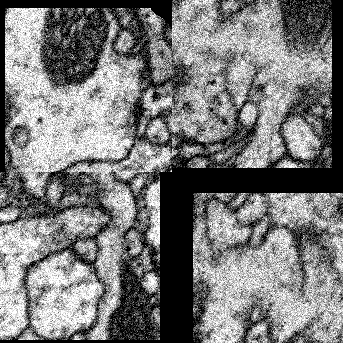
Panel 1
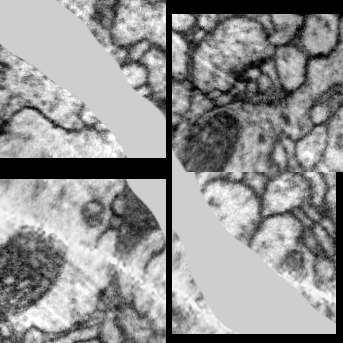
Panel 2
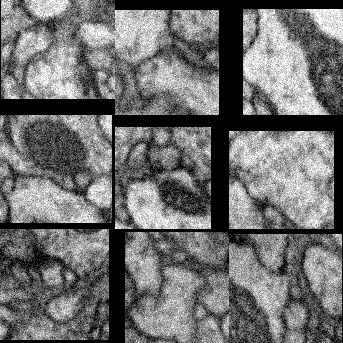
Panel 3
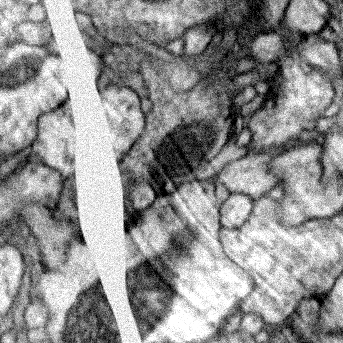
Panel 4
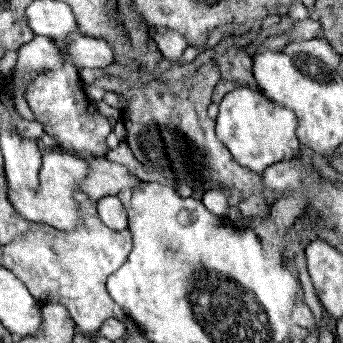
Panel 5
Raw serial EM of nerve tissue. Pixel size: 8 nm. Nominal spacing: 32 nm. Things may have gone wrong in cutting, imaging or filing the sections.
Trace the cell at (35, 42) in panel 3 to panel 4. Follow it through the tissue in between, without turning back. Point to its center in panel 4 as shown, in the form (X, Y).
(312, 51)

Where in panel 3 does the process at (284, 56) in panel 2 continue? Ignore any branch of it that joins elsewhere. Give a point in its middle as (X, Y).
(94, 35)

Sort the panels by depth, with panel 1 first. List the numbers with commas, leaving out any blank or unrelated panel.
1, 2, 5, 4, 3

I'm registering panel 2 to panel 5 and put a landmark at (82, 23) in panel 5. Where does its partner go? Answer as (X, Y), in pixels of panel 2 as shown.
(319, 60)

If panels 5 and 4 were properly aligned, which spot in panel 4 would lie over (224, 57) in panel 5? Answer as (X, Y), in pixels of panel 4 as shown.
(134, 53)

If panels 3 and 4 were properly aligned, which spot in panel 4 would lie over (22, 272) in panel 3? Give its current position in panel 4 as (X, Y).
(226, 40)

